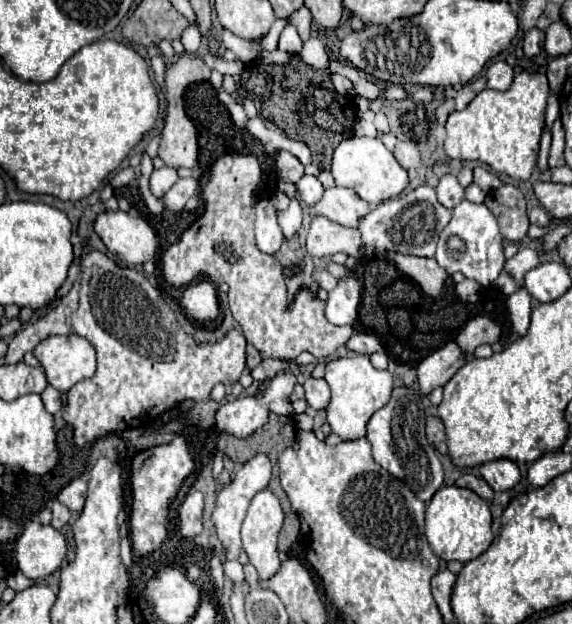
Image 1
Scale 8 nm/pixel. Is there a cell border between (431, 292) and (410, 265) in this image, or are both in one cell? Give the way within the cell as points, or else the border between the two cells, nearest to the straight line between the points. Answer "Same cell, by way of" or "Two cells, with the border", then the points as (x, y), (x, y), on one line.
Same cell, by way of (424, 279)

